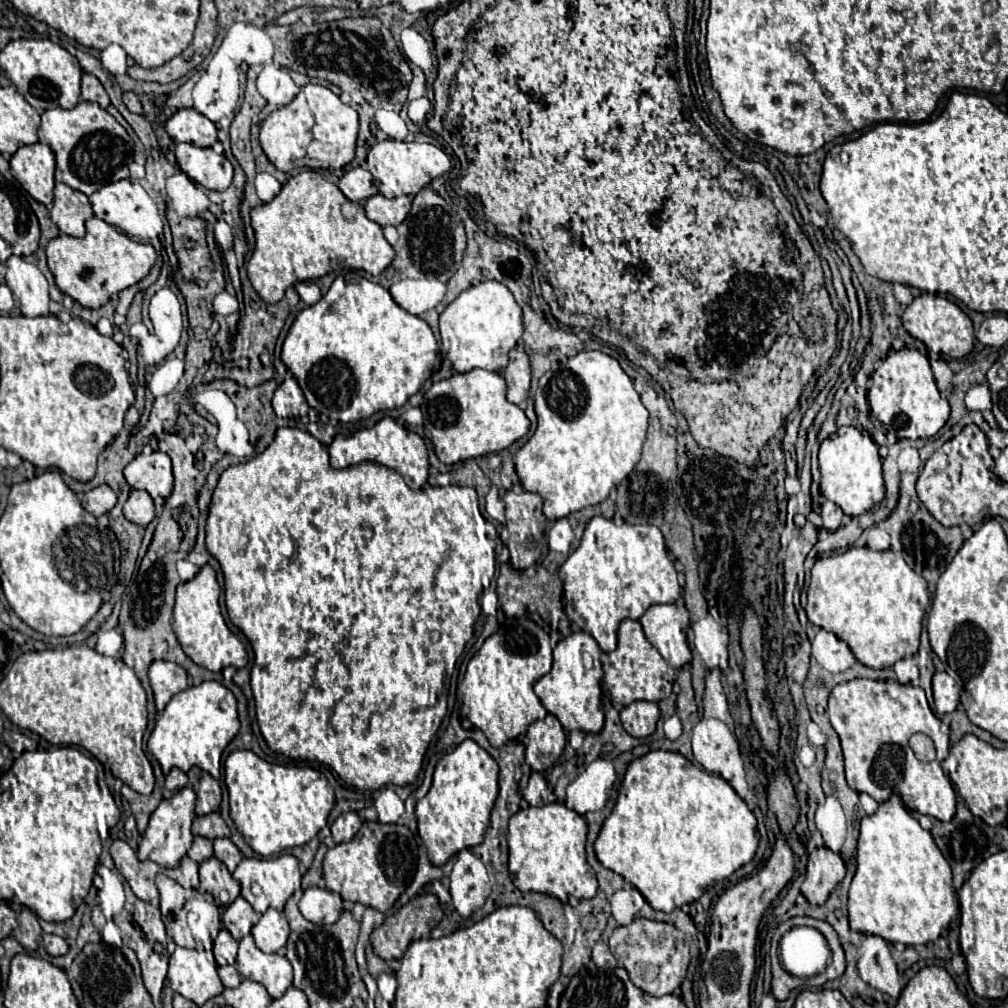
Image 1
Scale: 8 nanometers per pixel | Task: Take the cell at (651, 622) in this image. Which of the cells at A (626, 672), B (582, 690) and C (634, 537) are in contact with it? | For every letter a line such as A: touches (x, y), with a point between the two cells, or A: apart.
A: touches (654, 647)
B: apart
C: touches (657, 604)

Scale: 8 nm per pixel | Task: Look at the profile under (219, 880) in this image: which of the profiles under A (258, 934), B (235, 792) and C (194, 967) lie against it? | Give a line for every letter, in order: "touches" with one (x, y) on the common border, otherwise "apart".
A: apart
B: apart
C: apart

